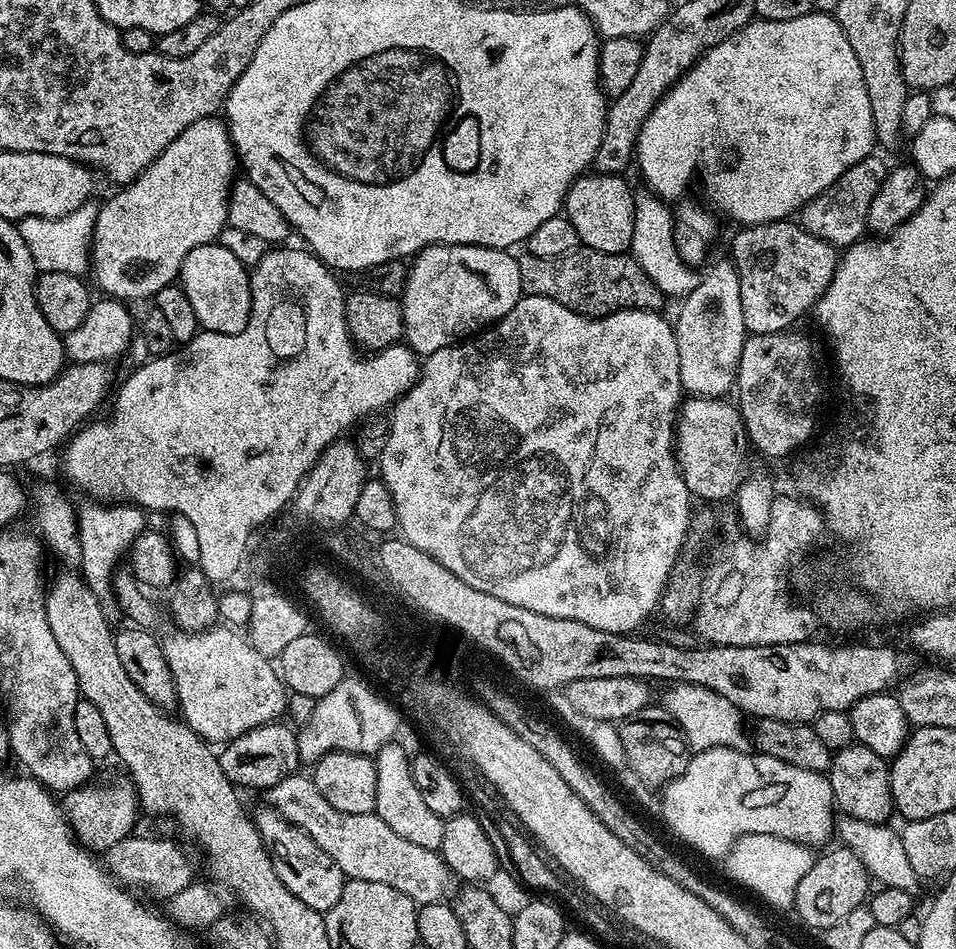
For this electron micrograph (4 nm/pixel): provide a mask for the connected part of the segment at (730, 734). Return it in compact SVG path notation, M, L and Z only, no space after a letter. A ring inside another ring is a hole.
M673 683L665 694L662 707L670 713L682 733L682 739L693 753L705 752L711 748L747 749L750 740L744 737L744 720L734 702L726 702L722 694L697 684ZM680 723L680 724L679 724ZM684 731L684 732L683 732Z

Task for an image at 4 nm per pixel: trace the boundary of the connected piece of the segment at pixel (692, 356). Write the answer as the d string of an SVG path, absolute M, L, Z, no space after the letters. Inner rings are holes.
M731 259L718 261L705 276L701 275L694 291L683 297L681 304L680 317L674 320L681 389L688 396L727 397L736 383L736 368L746 339L740 283Z

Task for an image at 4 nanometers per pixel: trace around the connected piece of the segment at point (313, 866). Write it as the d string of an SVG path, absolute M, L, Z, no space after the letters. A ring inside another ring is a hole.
M261 808L261 812L254 816L256 828L268 848L270 862L274 862L278 878L282 878L282 886L286 886L286 890L290 890L294 898L302 898L302 902L306 902L310 910L327 914L342 895L346 879L344 871L338 866L338 862L334 862L334 858L330 858L330 854L326 854L326 850L322 850L322 846L318 846L318 842L314 842L314 838L310 838L310 834L286 822L274 808Z

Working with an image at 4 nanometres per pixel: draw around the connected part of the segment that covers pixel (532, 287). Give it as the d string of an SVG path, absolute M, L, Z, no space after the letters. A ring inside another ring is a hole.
M575 250L567 256L551 259L524 254L519 257L519 274L523 295L549 297L578 314L593 318L630 308L660 310L666 303L664 293L650 282L640 263L628 254Z

